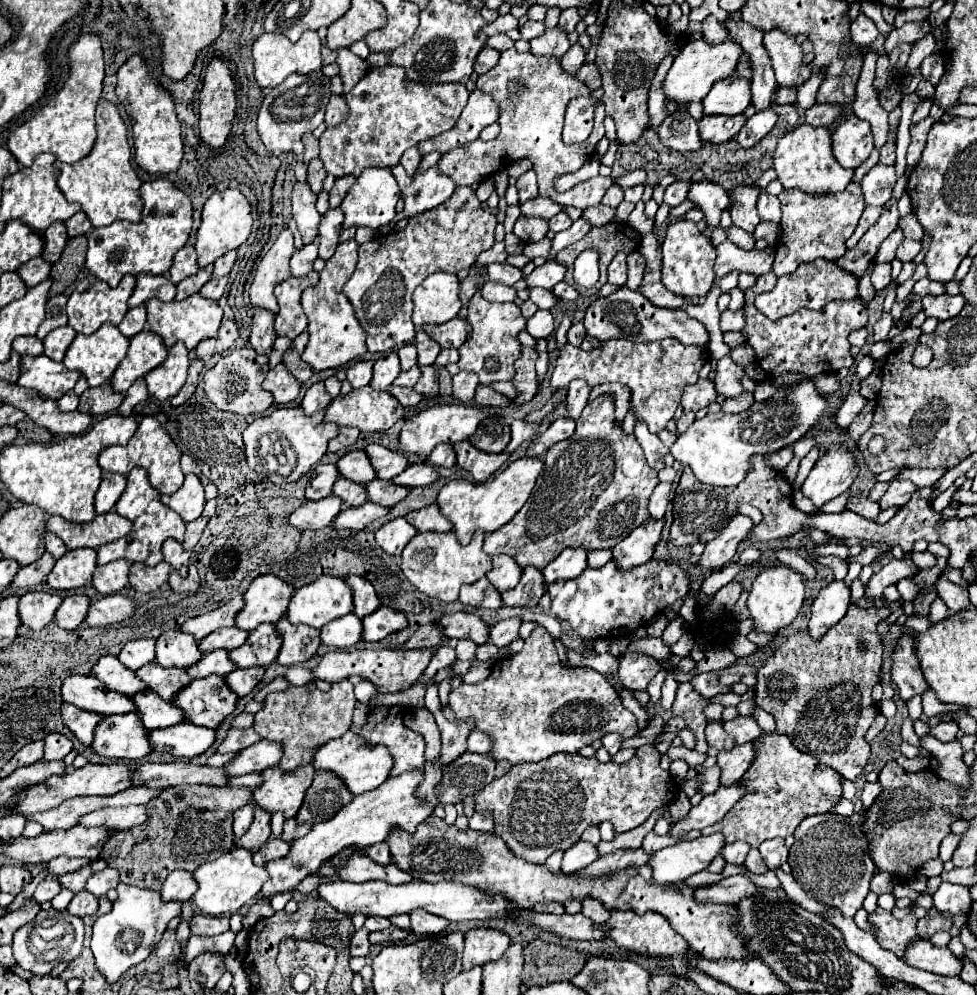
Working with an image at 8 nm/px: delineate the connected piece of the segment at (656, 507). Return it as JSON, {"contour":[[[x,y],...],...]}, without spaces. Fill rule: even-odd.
{"contour":[[[658,483],[658,487],[654,489],[654,493],[650,497],[650,505],[648,505],[652,519],[664,517],[666,505],[668,505],[668,493],[670,493],[670,483]]]}

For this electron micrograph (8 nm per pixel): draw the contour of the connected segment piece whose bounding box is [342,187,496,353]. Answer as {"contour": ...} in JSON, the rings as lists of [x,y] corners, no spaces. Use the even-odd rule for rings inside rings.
{"contour":[[[456,187],[456,191],[452,193],[452,197],[448,201],[444,201],[442,205],[438,205],[430,211],[410,217],[408,225],[402,231],[388,233],[386,237],[382,237],[384,241],[374,239],[374,241],[360,245],[356,271],[346,281],[342,291],[348,297],[348,301],[354,305],[356,319],[360,321],[362,329],[368,333],[368,339],[366,339],[368,351],[370,353],[390,353],[390,351],[406,345],[408,341],[412,341],[416,335],[416,327],[410,319],[414,289],[430,273],[436,273],[436,271],[458,273],[462,269],[470,269],[476,263],[478,255],[494,245],[494,227],[496,227],[496,217],[490,211],[482,209],[476,193],[470,187]]]}

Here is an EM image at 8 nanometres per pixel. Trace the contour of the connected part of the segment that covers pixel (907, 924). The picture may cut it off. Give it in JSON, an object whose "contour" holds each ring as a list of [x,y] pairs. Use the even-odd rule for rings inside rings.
{"contour":[[[878,909],[874,915],[870,915],[870,923],[876,925],[878,929],[878,943],[896,953],[898,957],[904,955],[904,949],[906,949],[906,943],[918,939],[916,935],[916,917],[914,915],[908,915],[904,919],[894,919],[888,911],[884,909]]]}

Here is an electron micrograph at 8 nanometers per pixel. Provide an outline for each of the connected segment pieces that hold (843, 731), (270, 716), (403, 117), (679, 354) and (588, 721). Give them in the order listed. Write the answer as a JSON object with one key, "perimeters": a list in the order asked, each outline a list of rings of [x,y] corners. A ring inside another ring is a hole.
{"perimeters":[[[[852,603],[844,619],[818,643],[814,643],[806,631],[790,635],[760,667],[754,689],[760,707],[774,715],[778,733],[790,735],[792,729],[794,747],[814,755],[852,781],[862,773],[870,755],[864,733],[878,715],[870,693],[880,681],[882,665],[882,643],[876,625],[886,615],[890,615],[888,609],[862,609]],[[858,641],[864,641],[864,651],[860,651]]],[[[344,679],[340,683],[334,683],[328,693],[314,691],[310,693],[306,687],[288,687],[284,691],[272,691],[264,699],[264,707],[254,715],[254,731],[266,739],[282,745],[282,759],[276,765],[282,771],[294,771],[300,765],[312,763],[314,751],[318,745],[340,737],[348,731],[348,725],[352,723],[352,711],[356,705],[354,699],[354,685]]],[[[386,66],[382,69],[369,69],[368,73],[356,83],[356,87],[346,95],[348,117],[336,127],[328,127],[320,137],[320,159],[328,173],[334,177],[354,175],[358,177],[366,167],[388,167],[398,165],[402,153],[414,147],[422,139],[432,139],[438,133],[448,131],[458,121],[458,115],[466,107],[468,89],[458,83],[418,83],[406,77],[402,67]]],[[[674,337],[650,343],[612,339],[604,341],[600,349],[592,351],[566,345],[552,367],[550,389],[558,391],[562,387],[568,387],[574,379],[584,379],[592,387],[616,381],[624,383],[630,389],[630,411],[636,415],[636,421],[646,423],[652,433],[658,433],[666,427],[666,423],[678,409],[682,389],[698,381],[700,369],[706,363],[706,359],[706,349],[682,345]]],[[[542,625],[530,633],[522,651],[506,659],[498,659],[492,665],[488,679],[474,685],[462,683],[460,687],[452,689],[448,707],[458,719],[472,719],[476,727],[490,737],[492,749],[488,755],[494,761],[508,761],[510,765],[542,761],[554,753],[576,753],[580,747],[594,743],[604,733],[618,733],[620,737],[634,737],[638,733],[634,713],[622,705],[620,695],[606,681],[606,677],[590,667],[564,667],[556,651],[554,637]]]]}

